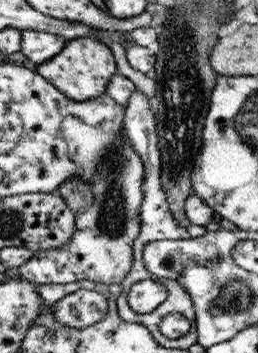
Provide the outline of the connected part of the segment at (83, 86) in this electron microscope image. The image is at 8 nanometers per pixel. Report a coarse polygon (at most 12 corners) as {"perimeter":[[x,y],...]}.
{"perimeter":[[70,40],[37,72],[76,102],[118,72],[110,48]]}

